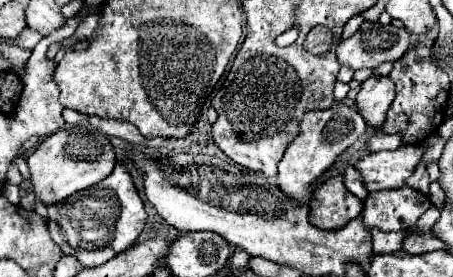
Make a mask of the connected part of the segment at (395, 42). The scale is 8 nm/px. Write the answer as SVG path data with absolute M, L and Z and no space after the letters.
M364 21L352 37L340 39L336 57L340 65L352 71L362 67L376 69L384 61L400 59L408 47L410 33L406 29Z

